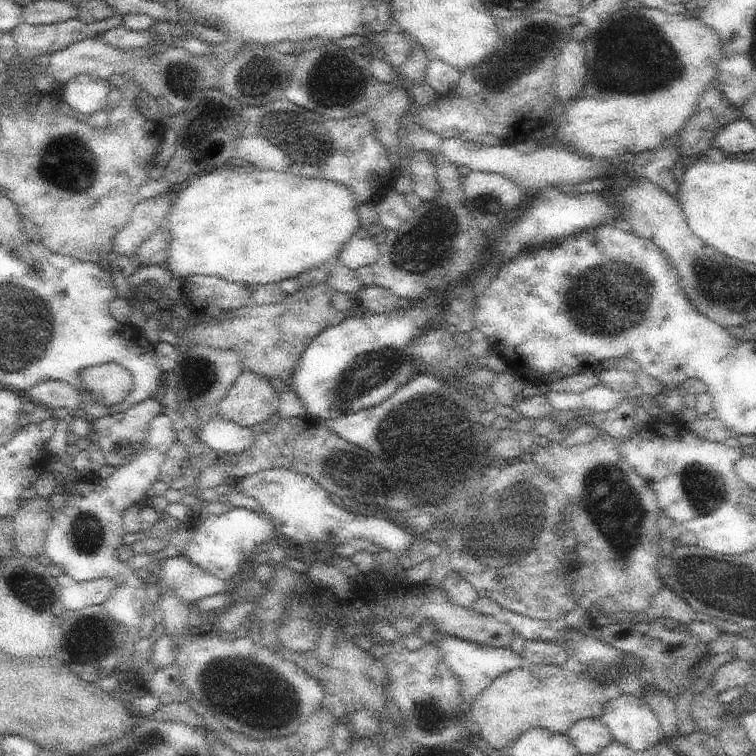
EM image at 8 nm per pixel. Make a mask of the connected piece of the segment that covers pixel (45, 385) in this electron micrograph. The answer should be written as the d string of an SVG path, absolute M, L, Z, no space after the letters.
M47 380L35 384L30 387L26 392L21 392L23 398L42 405L46 409L52 408L78 408L80 402L86 399L86 396L82 396L75 388L72 388L70 384L64 381Z

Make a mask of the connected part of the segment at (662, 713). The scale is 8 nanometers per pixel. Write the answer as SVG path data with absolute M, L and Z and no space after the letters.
M650 684L643 688L643 699L658 717L663 728L664 741L670 744L671 736L676 732L679 724L676 702Z

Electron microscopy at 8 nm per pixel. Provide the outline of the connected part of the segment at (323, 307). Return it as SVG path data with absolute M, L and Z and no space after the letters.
M324 281L317 285L306 285L305 287L298 286L290 287L290 291L286 297L278 304L252 305L251 307L238 308L237 311L222 311L224 320L211 320L211 318L204 318L199 313L199 326L190 327L185 331L178 333L180 337L179 342L184 342L184 347L187 349L190 345L212 345L219 349L234 349L237 350L243 358L243 363L248 371L260 373L267 379L281 378L286 384L291 386L291 376L294 368L297 367L298 359L302 353L308 348L311 340L318 336L326 328L341 323L348 313L339 311L333 305L333 298L337 290L331 285L330 281Z

